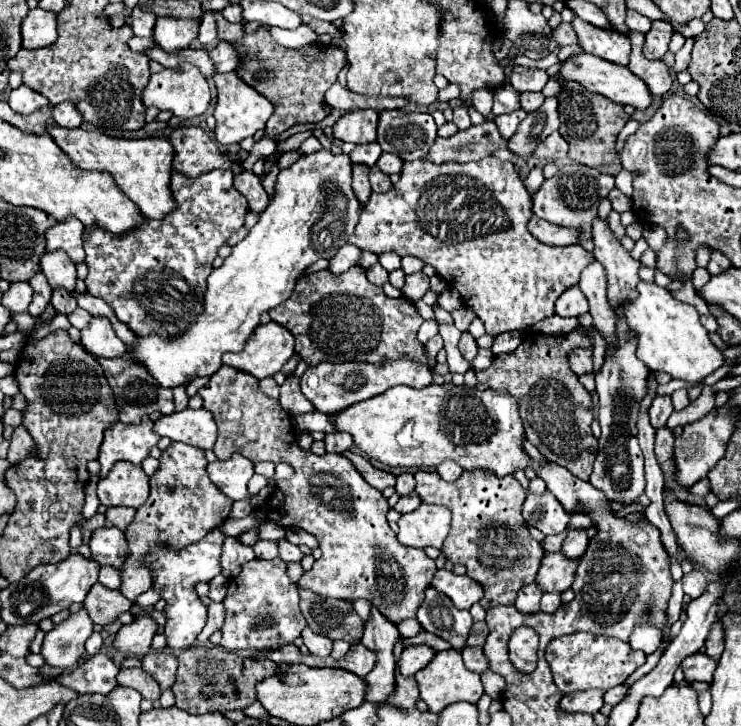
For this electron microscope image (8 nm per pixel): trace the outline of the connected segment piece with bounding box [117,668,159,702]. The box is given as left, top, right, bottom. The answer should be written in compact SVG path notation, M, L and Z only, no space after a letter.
M143 668L121 670L119 676L117 676L117 684L131 686L131 688L139 690L143 694L143 698L147 698L151 702L159 698L159 684L157 684L157 680L151 674L143 672Z

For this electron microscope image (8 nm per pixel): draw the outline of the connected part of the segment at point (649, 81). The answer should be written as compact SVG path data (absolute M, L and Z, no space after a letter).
M631 32L629 34L631 44L633 44L633 52L630 54L629 70L639 76L651 90L651 94L655 96L665 96L673 84L673 76L671 70L665 62L657 60L647 60L641 52L641 46L645 42L645 36L639 32Z

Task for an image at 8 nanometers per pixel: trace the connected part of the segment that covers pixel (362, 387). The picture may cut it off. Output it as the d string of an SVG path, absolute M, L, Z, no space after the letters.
M385 360L379 364L371 362L319 362L317 366L309 366L305 374L301 376L301 392L303 396L315 406L315 410L323 414L337 414L337 410L345 410L345 406L351 406L355 402L361 402L365 398L373 398L383 394L385 390L405 384L413 388L425 388L431 384L431 372L429 366L423 362L413 360Z

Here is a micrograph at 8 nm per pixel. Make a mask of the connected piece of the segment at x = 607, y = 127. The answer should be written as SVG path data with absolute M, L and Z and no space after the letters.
M571 80L561 86L561 90L557 94L557 102L559 102L557 110L559 110L559 118L561 118L559 132L569 142L569 158L579 164L591 166L603 174L617 176L623 166L615 152L615 140L617 140L617 134L621 132L621 128L625 126L625 122L629 120L623 106L615 104L613 100L609 100L601 94L587 92L585 88L581 88L581 84L571 82Z

